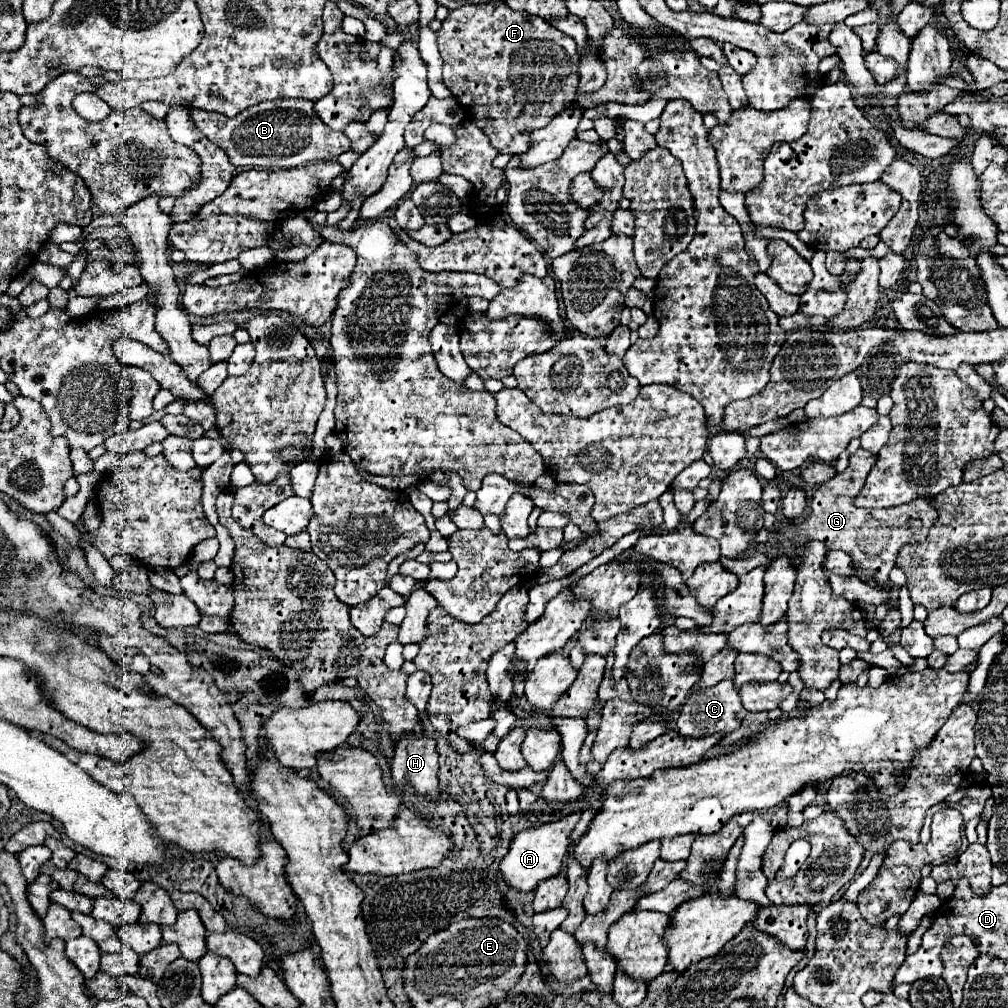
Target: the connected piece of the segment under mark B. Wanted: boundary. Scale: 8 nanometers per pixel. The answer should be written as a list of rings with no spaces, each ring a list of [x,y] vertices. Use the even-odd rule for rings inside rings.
[[[303,99],[263,101],[259,105],[245,109],[233,119],[195,108],[190,112],[190,118],[195,126],[209,141],[219,145],[229,155],[229,161],[237,167],[293,169],[293,167],[307,165],[311,161],[337,159],[337,155],[349,151],[351,141],[341,131],[331,131],[319,119],[307,123],[307,115],[315,117],[313,103]],[[233,131],[235,131],[235,143],[233,143]]]

